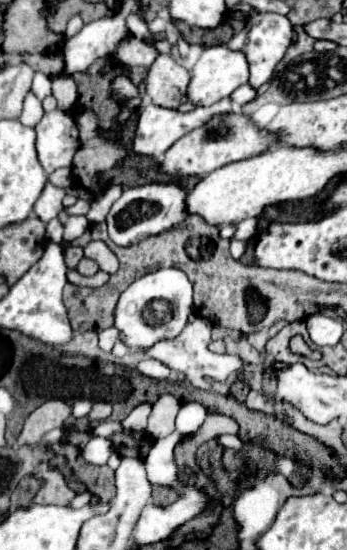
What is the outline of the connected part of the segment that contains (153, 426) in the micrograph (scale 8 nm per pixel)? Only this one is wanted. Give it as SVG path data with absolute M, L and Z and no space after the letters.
M163 395L163 401L157 401L151 409L147 431L155 439L167 437L175 429L175 417L177 417L179 407L181 407L181 403L173 395Z

